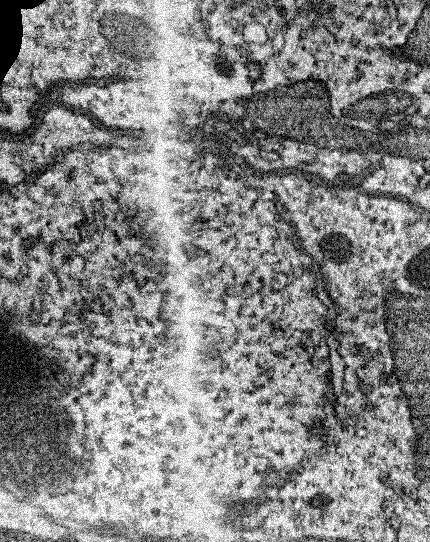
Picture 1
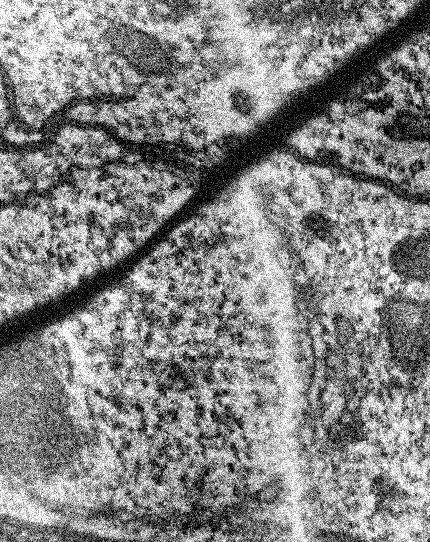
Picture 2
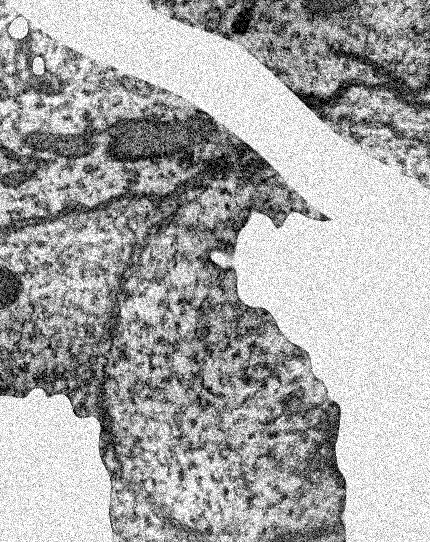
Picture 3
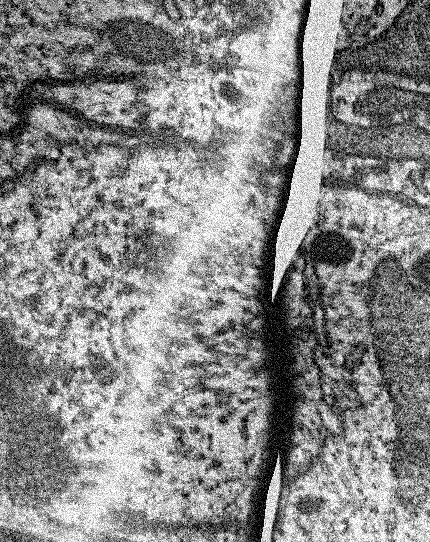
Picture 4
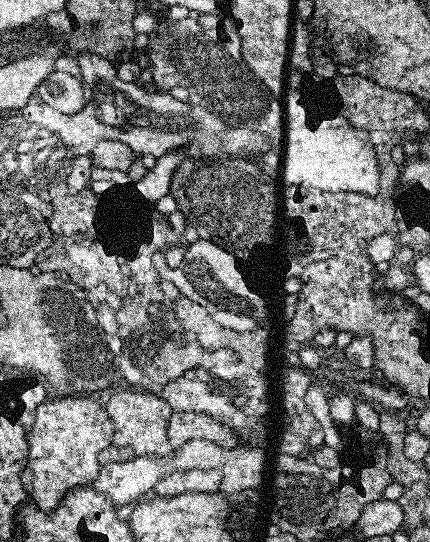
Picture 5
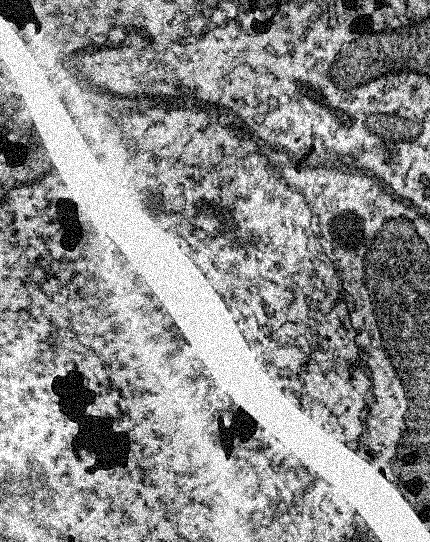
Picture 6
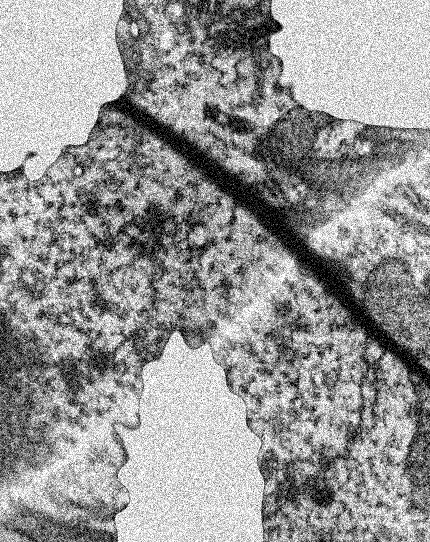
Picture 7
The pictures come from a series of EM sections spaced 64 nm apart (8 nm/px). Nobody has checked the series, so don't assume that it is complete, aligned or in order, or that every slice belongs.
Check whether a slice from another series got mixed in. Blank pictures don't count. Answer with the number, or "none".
5

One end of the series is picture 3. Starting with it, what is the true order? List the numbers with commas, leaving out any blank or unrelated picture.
3, 2, 1, 4, 7, 6

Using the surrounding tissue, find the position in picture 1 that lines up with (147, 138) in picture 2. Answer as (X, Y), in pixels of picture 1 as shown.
(136, 124)

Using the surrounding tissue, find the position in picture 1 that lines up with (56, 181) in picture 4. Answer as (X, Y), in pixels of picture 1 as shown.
(63, 182)

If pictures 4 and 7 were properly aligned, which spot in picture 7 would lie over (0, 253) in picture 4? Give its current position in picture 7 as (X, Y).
(2, 241)

